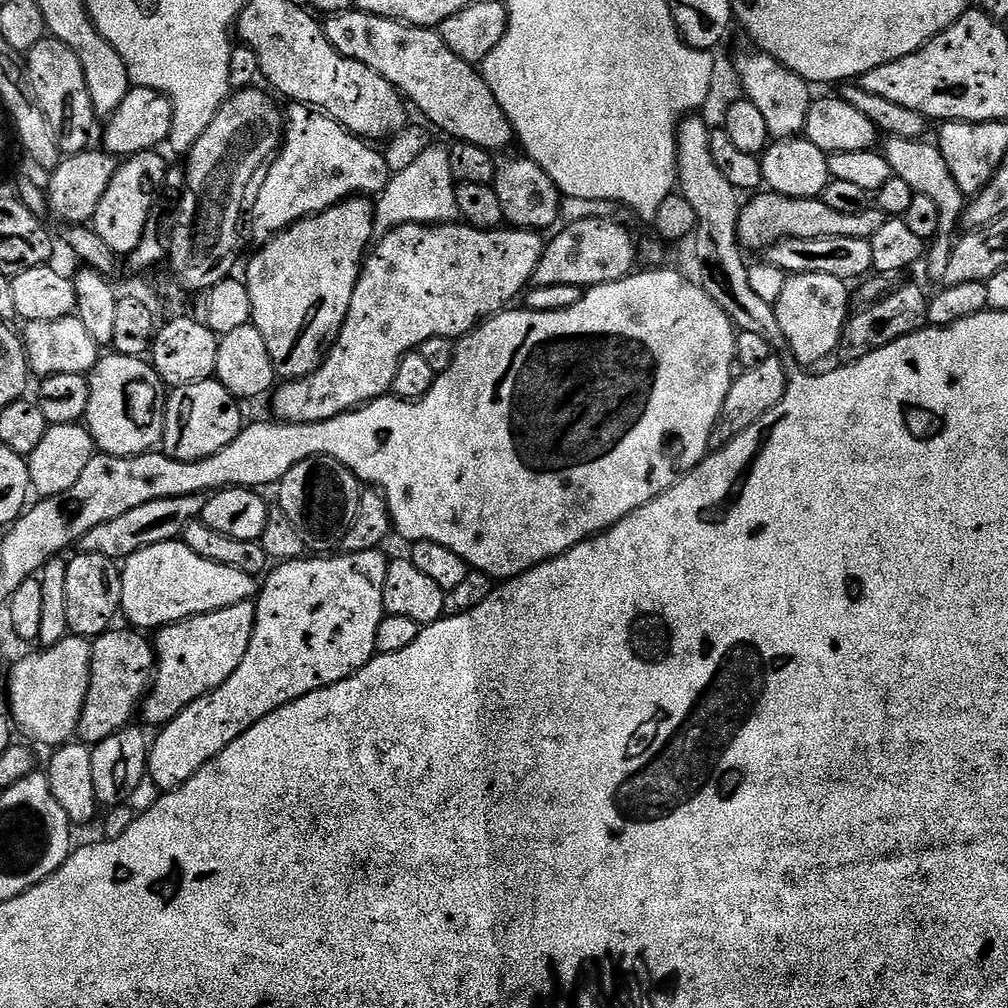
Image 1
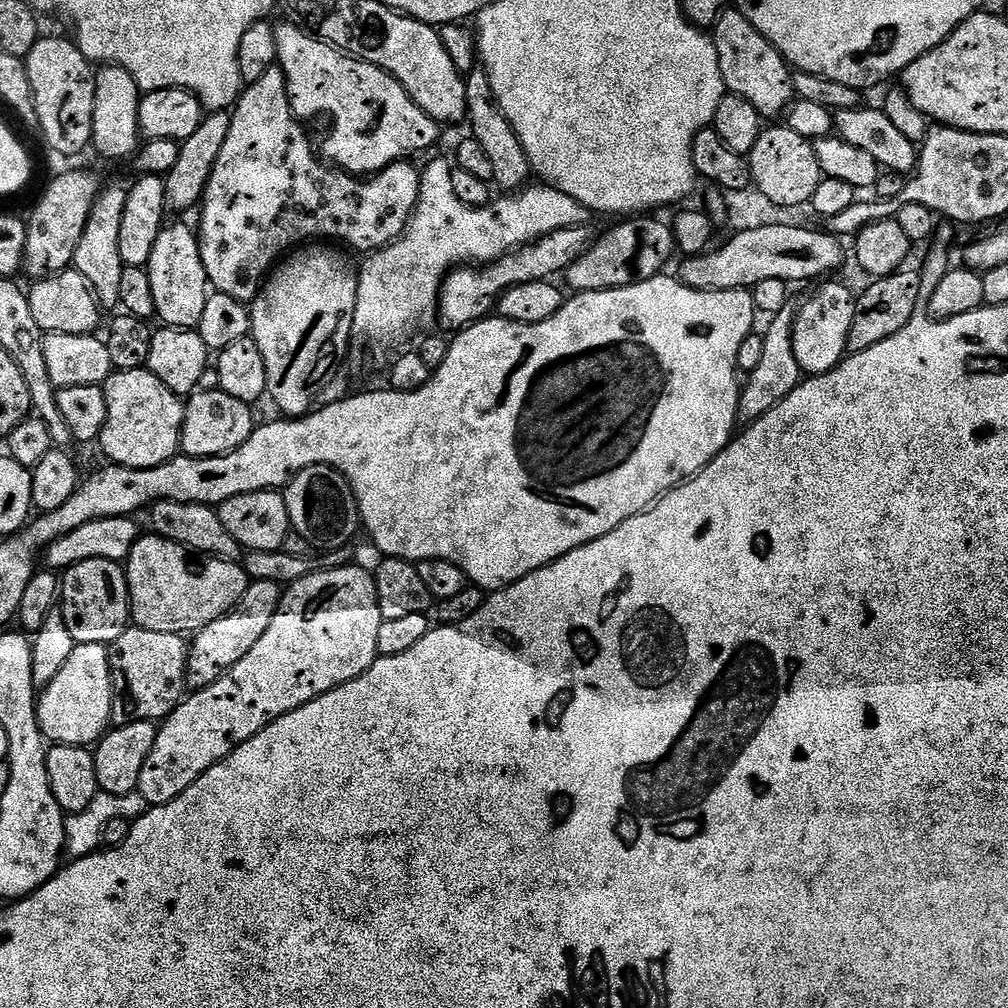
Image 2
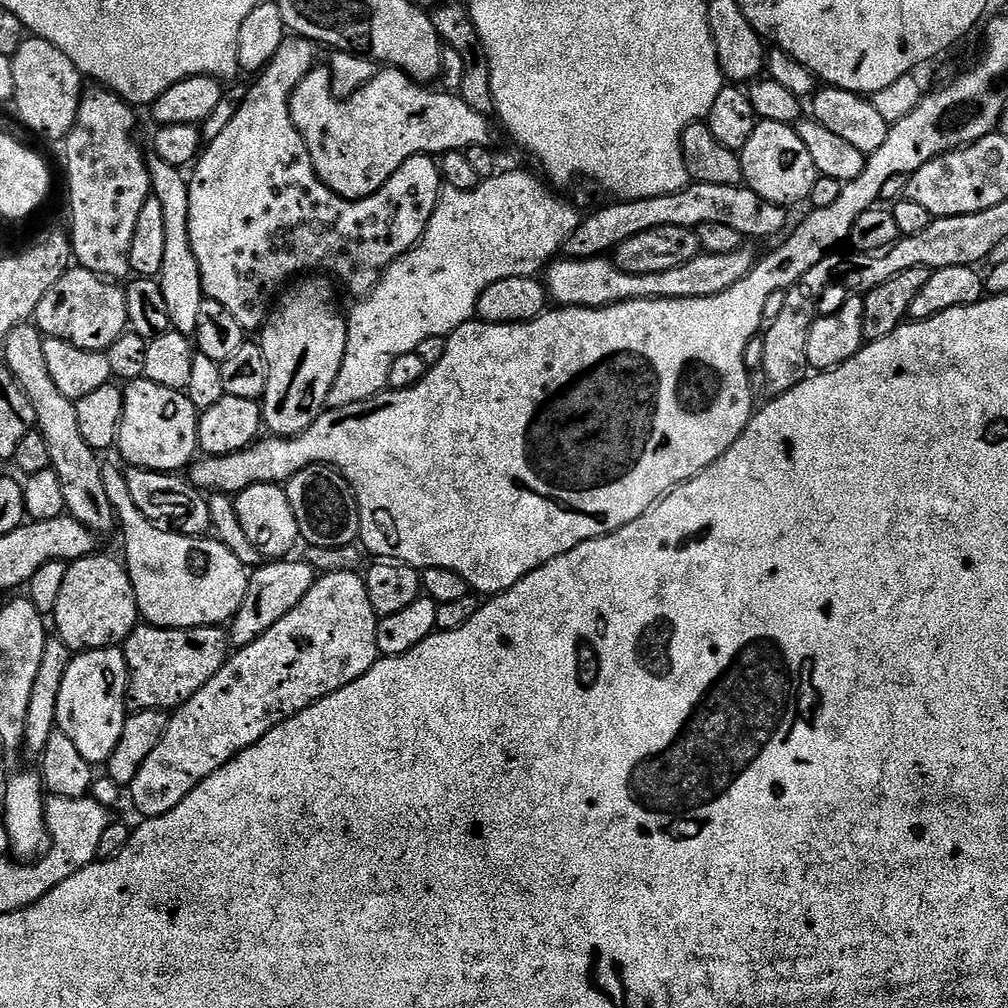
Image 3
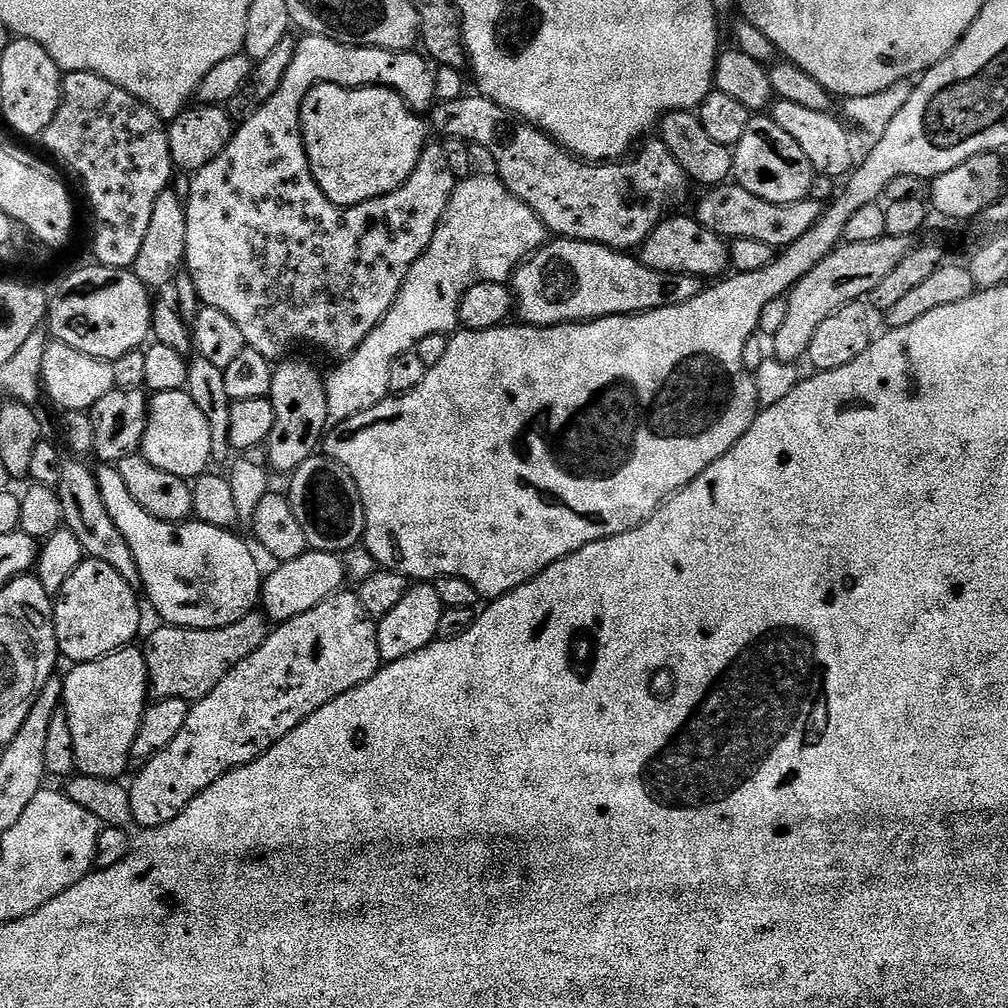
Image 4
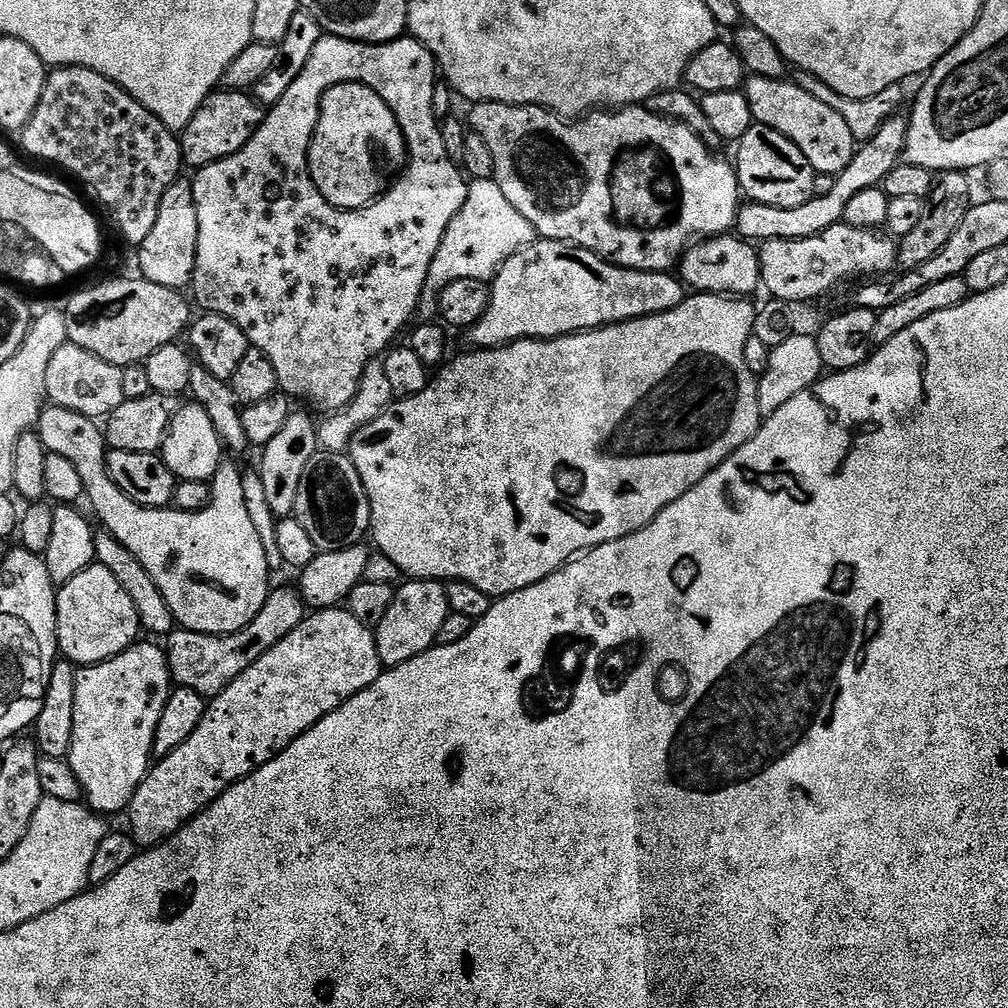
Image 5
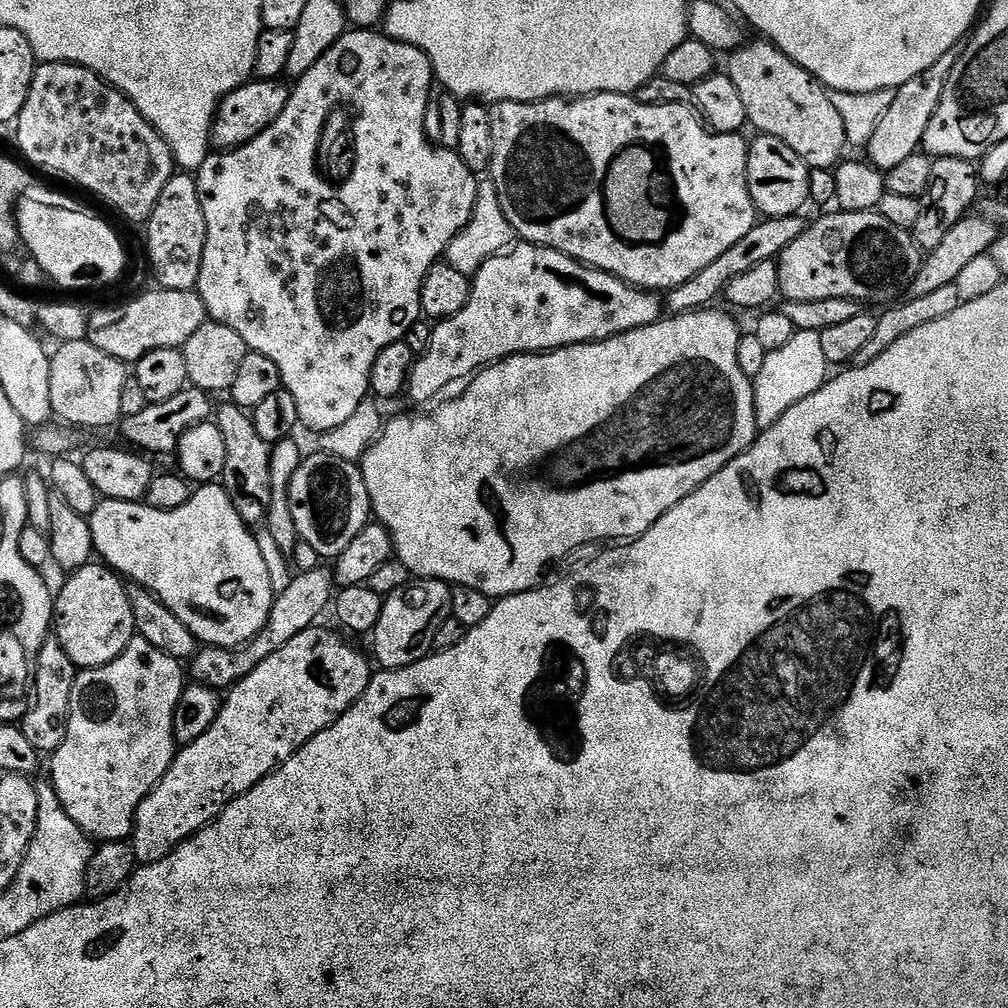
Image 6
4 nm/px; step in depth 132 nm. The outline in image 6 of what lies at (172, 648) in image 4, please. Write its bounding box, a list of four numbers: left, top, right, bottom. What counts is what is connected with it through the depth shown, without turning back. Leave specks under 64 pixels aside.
[190,566,334,690]

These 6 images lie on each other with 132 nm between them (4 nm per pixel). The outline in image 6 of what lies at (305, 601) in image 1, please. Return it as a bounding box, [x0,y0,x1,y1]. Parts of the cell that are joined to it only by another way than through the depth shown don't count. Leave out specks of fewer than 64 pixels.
[130,627,374,864]

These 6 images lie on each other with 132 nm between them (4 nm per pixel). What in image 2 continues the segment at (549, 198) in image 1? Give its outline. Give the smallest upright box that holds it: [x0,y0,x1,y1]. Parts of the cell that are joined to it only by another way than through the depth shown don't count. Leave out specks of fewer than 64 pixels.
[464,70,533,194]

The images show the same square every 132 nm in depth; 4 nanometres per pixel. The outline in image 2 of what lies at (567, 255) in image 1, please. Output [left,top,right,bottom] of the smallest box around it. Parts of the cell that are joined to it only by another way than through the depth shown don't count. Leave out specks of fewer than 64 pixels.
[566,218,677,293]

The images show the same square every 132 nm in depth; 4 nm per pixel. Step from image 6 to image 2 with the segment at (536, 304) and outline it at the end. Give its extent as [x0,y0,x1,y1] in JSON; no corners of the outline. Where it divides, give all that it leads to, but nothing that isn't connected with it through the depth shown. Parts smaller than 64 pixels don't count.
[678,222,844,292]

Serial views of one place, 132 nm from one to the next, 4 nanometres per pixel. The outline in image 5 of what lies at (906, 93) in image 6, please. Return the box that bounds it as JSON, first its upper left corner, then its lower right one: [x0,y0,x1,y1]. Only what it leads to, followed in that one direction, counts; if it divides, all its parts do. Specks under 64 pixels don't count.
[735,114,908,242]

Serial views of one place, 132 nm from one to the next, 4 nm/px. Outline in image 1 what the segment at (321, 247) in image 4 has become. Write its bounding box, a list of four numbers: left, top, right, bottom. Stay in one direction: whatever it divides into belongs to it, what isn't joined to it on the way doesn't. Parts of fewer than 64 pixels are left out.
[250,103,390,242]

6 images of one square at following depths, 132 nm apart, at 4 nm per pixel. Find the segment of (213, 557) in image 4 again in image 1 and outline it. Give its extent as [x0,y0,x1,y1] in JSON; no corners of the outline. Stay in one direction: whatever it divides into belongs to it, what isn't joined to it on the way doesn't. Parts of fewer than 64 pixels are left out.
[120,538,258,630]

